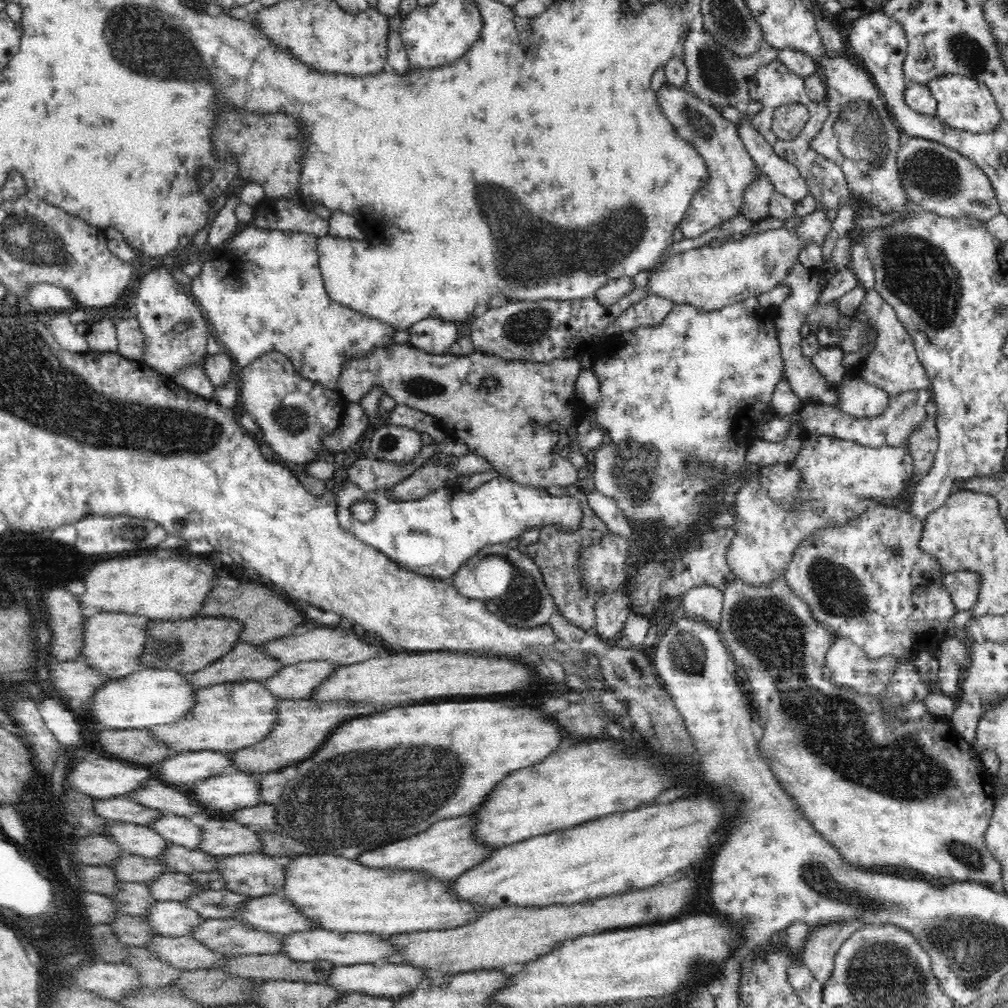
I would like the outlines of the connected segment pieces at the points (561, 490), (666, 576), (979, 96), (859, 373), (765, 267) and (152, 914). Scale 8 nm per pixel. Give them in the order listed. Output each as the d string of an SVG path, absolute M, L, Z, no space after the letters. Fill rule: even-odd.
M577 483L571 484L570 487L550 486L547 492L554 497L572 496L580 502L583 510L583 517L580 526L576 530L562 530L556 524L544 526L539 531L537 542L530 544L524 550L534 559L538 568L541 570L546 586L549 588L556 608L564 618L576 626L584 628L586 631L594 631L596 619L594 606L599 595L595 590L590 590L583 585L579 573L579 552L588 545L599 541L609 530L602 519L589 507L587 494L580 490Z
M700 528L699 536L696 536L694 540L690 540L690 542L678 546L678 550L668 550L668 554L674 554L674 556L670 556L669 558L668 556L666 556L666 558L655 558L647 562L640 568L638 578L636 578L636 582L634 582L634 588L632 588L632 594L630 594L632 611L639 615L652 614L652 612L654 613L661 606L664 596L670 598L681 596L691 588L702 586L702 584L714 586L714 588L719 588L719 590L723 592L720 633L723 636L725 647L734 654L734 660L736 660L736 662L733 662L733 664L740 664L740 666L746 670L748 680L752 682L752 686L742 686L742 690L750 696L750 702L756 704L758 714L760 714L762 718L768 718L768 720L766 720L766 726L763 728L762 738L757 740L757 749L761 757L766 761L766 764L771 768L780 786L788 792L793 800L796 800L796 804L798 804L798 808L800 808L806 820L816 829L816 832L820 833L820 837L822 837L824 841L828 841L828 843L832 844L832 847L836 848L836 851L840 853L840 857L844 859L844 862L848 862L848 864L864 870L873 866L906 866L906 868L914 868L914 870L918 870L918 872L930 874L930 876L934 876L934 878L954 878L954 880L970 880L970 882L976 880L976 882L982 883L992 890L1000 893L1004 892L1002 866L1000 862L992 857L992 853L990 853L988 847L986 847L985 834L993 815L995 801L991 780L992 775L986 770L980 756L973 751L972 743L966 742L951 727L951 719L946 717L934 716L928 713L924 718L918 718L918 720L899 722L899 720L887 718L887 712L884 711L888 707L901 707L907 702L922 700L928 694L929 688L924 684L925 679L920 677L921 673L917 672L912 661L899 662L896 666L896 672L894 672L894 676L892 676L892 680L890 680L890 684L886 686L886 690L884 690L884 694L882 694L880 698L870 696L869 694L862 696L852 688L830 684L828 680L824 680L822 670L824 668L826 653L833 645L832 640L834 640L834 636L828 632L828 629L826 629L824 625L821 625L814 618L810 607L804 604L804 601L792 591L792 587L786 582L785 575L778 575L768 584L753 587L742 581L742 579L730 569L728 559L726 559L726 552L728 552L728 548L730 548L732 544L732 538L734 538L734 530L732 530L732 528L716 531ZM666 560L672 560L674 566L668 568L668 566L666 566Z
M948 74L932 78L926 84L937 100L937 117L953 129L964 130L970 134L989 133L994 131L1003 119L991 90L984 82L961 74Z
M867 289L857 310L863 310L869 316L869 324L877 335L866 362L848 374L884 390L884 393L893 398L910 390L930 390L930 379L918 359L912 337L898 320L894 307L890 306L876 289Z
M818 206L815 211L803 218L797 229L788 229L784 226L748 235L739 241L716 242L672 255L653 268L646 289L648 289L648 294L668 298L674 301L674 304L690 304L706 311L720 310L776 288L788 276L788 270L792 268L793 262L798 260L800 248L811 240L822 245L824 238L832 228L833 222L828 219L826 210Z
M156 901L150 908L146 919L148 926L156 935L186 936L204 919L182 902Z

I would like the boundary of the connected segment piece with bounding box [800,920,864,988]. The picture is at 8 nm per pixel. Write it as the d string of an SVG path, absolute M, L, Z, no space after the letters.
M862 920L830 923L816 926L809 932L800 960L806 965L818 982L823 985L830 980L834 959L838 949L864 925Z

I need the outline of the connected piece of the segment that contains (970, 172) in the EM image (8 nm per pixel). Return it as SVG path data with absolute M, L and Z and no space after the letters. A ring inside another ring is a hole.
M910 137L906 144L900 145L897 154L897 167L902 181L902 189L910 203L925 210L933 212L944 218L975 218L988 220L1001 212L994 187L987 174L976 164L973 164L963 154L957 153L939 142L925 138Z

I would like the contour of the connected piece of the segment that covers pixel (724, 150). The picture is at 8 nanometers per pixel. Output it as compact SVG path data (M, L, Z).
M667 82L655 93L662 112L672 123L674 129L700 153L710 175L708 184L697 190L692 197L689 209L678 225L683 238L696 238L711 228L742 214L742 196L746 186L757 174L762 174L750 157L747 148L737 133L737 124L726 120L714 106L704 105L701 99L692 97L684 89L669 85Z

